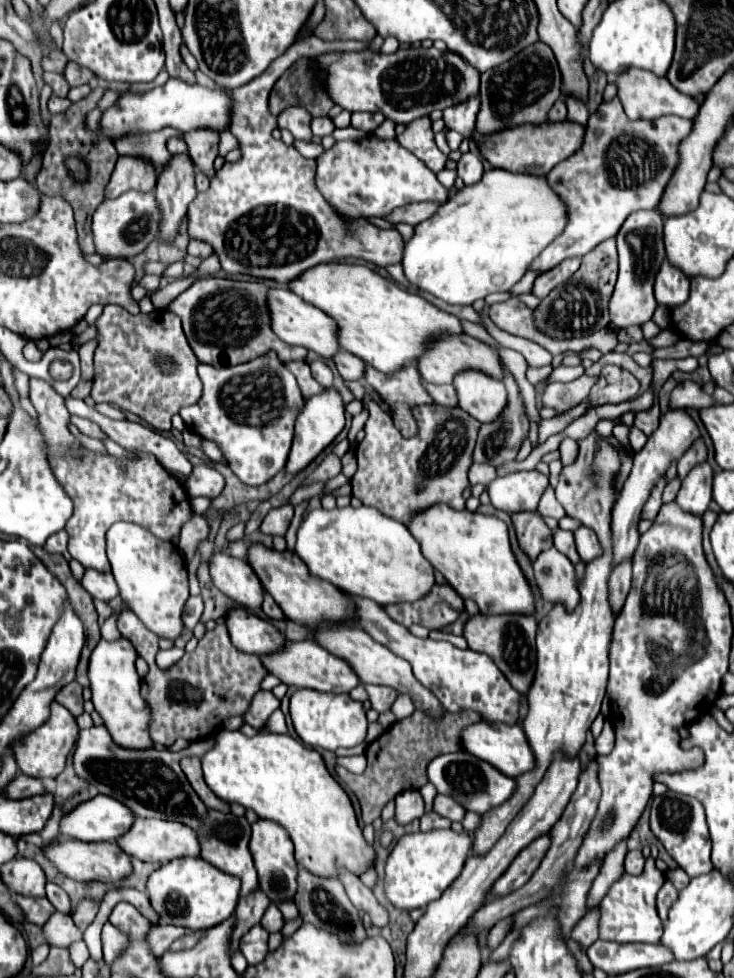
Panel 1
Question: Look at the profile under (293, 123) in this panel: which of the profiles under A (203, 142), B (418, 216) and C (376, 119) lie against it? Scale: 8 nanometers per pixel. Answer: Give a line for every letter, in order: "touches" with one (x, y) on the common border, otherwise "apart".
A: apart
B: apart
C: apart

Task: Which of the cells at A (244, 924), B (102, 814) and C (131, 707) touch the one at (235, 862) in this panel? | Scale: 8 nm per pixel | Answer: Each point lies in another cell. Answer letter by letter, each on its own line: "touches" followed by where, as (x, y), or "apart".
A: touches (250, 891)
B: touches (118, 801)
C: touches (122, 745)

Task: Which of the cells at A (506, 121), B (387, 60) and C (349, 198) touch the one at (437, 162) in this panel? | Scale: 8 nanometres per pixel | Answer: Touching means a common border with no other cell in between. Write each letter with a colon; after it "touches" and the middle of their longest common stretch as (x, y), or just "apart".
A: apart
B: touches (416, 117)
C: touches (415, 156)

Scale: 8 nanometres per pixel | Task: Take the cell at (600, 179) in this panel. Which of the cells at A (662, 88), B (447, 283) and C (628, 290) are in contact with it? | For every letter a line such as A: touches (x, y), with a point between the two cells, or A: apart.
A: touches (649, 118)
B: touches (566, 218)
C: touches (632, 213)

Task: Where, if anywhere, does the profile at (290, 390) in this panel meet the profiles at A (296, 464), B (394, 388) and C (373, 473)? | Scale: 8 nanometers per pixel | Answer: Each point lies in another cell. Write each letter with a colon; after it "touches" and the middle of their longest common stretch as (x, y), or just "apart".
A: touches (294, 433)
B: apart
C: apart

